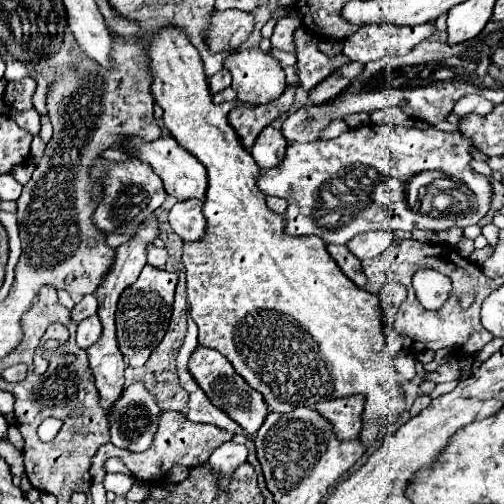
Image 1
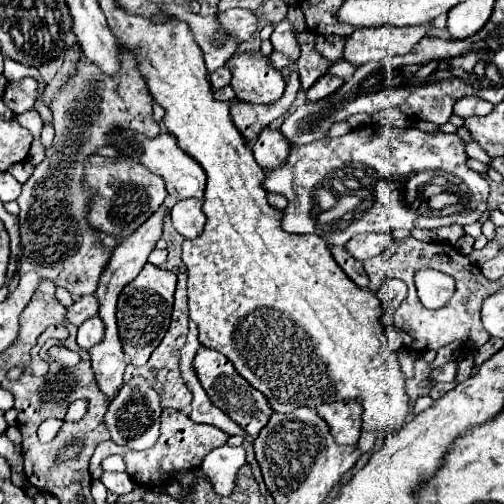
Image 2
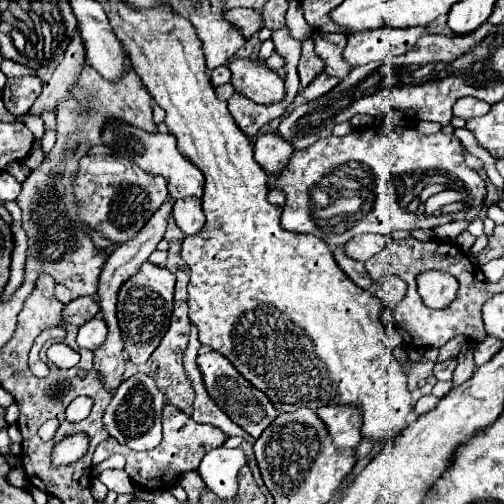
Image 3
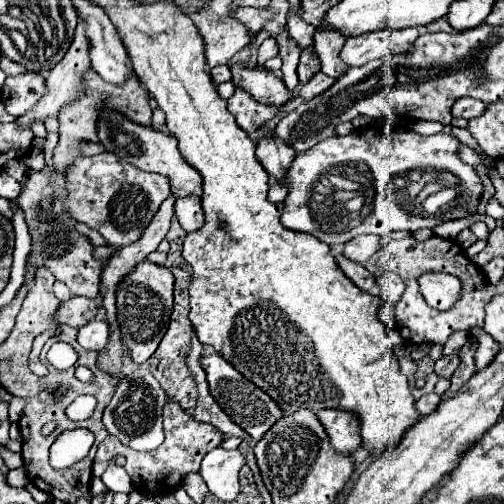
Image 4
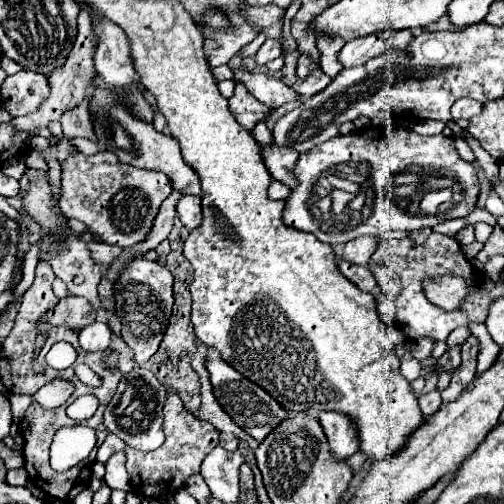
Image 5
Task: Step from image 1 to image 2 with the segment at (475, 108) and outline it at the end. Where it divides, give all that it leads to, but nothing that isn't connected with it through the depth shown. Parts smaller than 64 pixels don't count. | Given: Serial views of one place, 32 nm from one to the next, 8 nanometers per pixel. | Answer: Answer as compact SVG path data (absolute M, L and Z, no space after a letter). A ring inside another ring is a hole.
M466 96L466 98L460 98L456 104L454 104L454 114L460 116L460 118L470 118L470 116L484 116L488 112L492 112L492 104L478 98L478 96Z

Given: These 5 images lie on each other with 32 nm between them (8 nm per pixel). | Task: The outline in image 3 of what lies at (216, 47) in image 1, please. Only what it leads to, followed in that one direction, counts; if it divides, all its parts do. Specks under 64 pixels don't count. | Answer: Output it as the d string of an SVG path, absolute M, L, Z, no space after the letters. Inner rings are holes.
M232 8L226 12L226 20L242 28L242 34L246 38L256 34L264 26L264 16L260 14L260 10L252 10L252 8Z

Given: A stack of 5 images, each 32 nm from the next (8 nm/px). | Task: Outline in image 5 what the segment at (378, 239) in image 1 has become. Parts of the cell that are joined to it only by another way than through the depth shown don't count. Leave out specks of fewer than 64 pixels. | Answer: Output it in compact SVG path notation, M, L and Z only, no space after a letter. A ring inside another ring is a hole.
M360 236L360 238L346 242L340 248L340 258L350 264L356 264L356 266L366 266L370 262L370 256L374 254L376 246L378 246L378 242L374 236Z

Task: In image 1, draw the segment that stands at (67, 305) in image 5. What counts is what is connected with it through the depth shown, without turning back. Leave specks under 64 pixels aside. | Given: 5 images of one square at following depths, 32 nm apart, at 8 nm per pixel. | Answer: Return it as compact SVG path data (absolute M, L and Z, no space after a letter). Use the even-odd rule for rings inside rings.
M90 294L90 296L84 296L72 310L70 310L70 316L72 316L72 322L76 322L76 324L80 324L84 318L88 318L88 316L92 316L92 314L96 314L96 310L98 310L98 302L96 302L96 298Z

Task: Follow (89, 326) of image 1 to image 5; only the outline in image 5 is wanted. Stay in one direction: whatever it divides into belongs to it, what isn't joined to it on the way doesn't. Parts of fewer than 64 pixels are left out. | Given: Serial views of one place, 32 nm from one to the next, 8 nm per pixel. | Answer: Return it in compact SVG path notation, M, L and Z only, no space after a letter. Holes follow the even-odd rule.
M96 320L90 326L86 326L78 334L78 338L80 338L80 348L84 352L104 352L110 346L112 332L110 332L110 328L108 328L106 322Z

